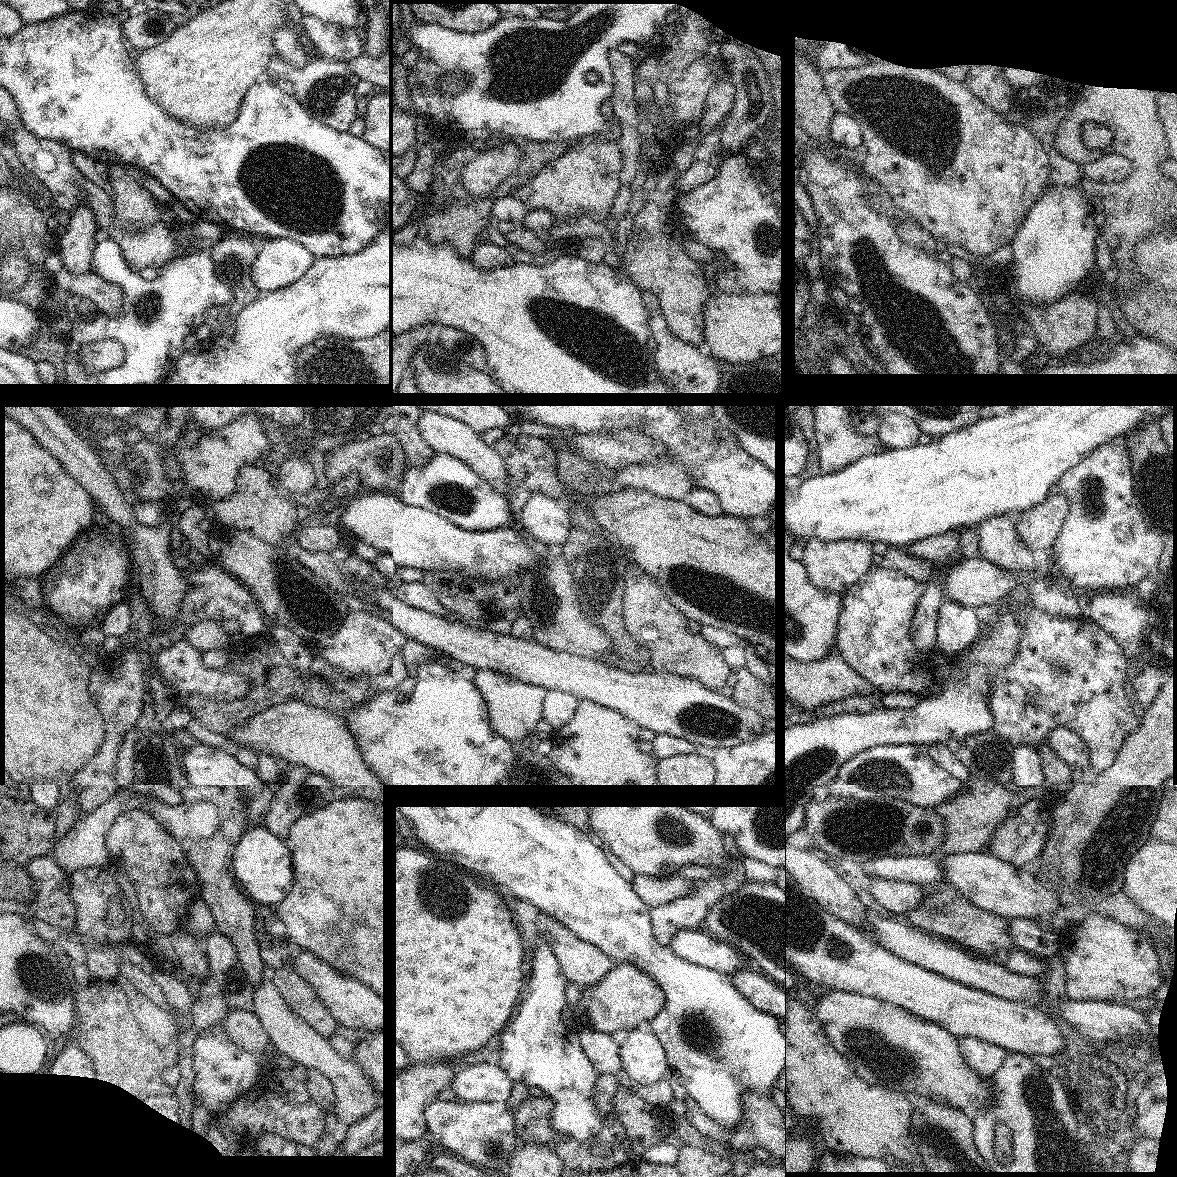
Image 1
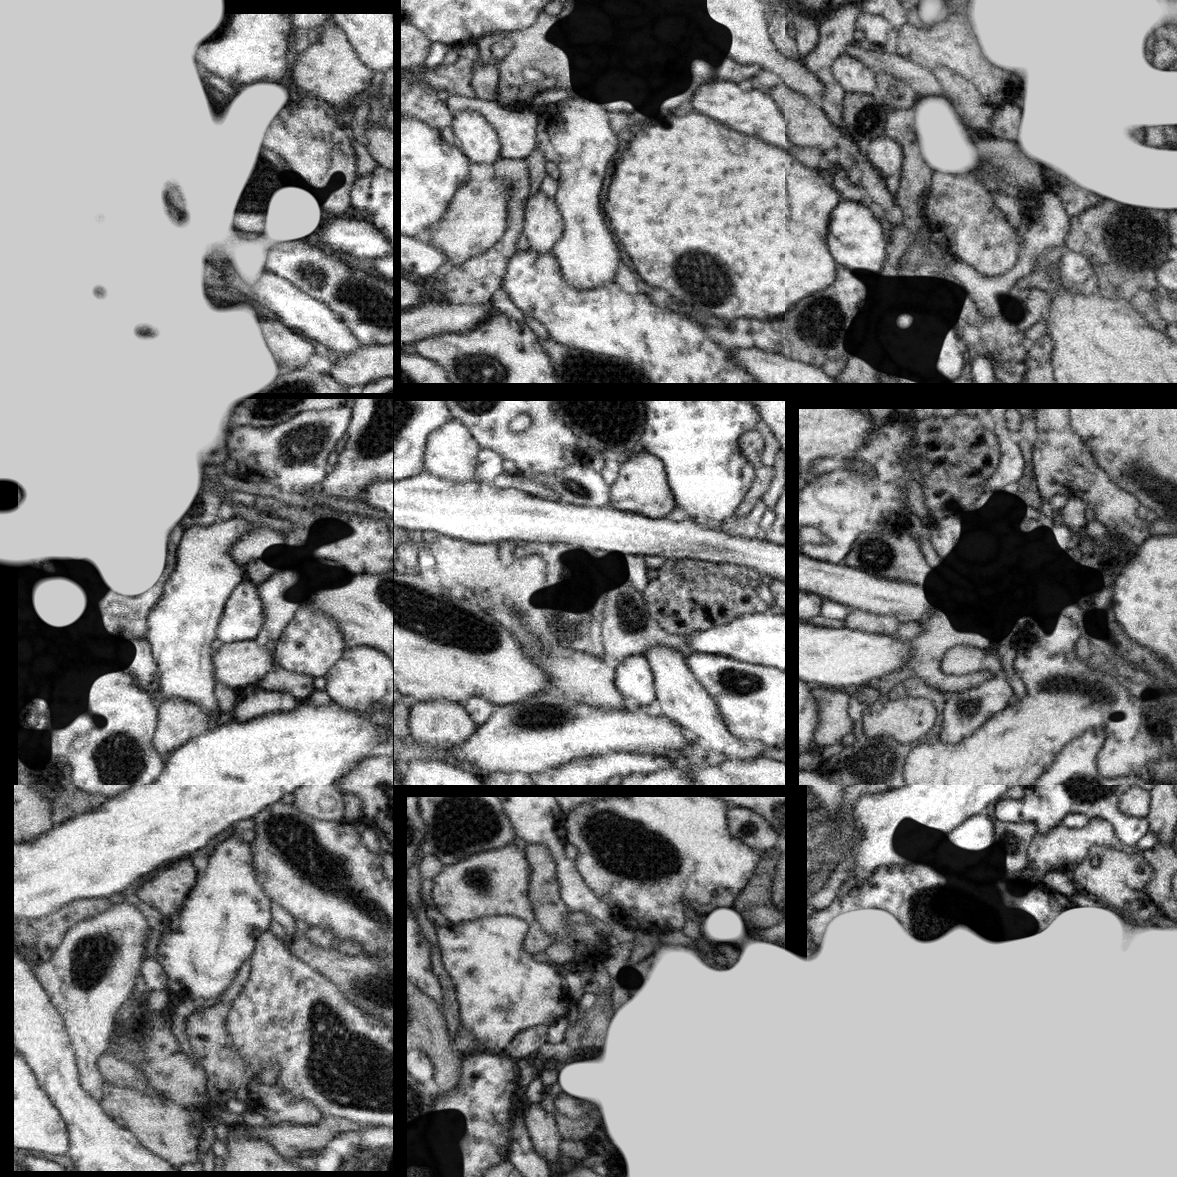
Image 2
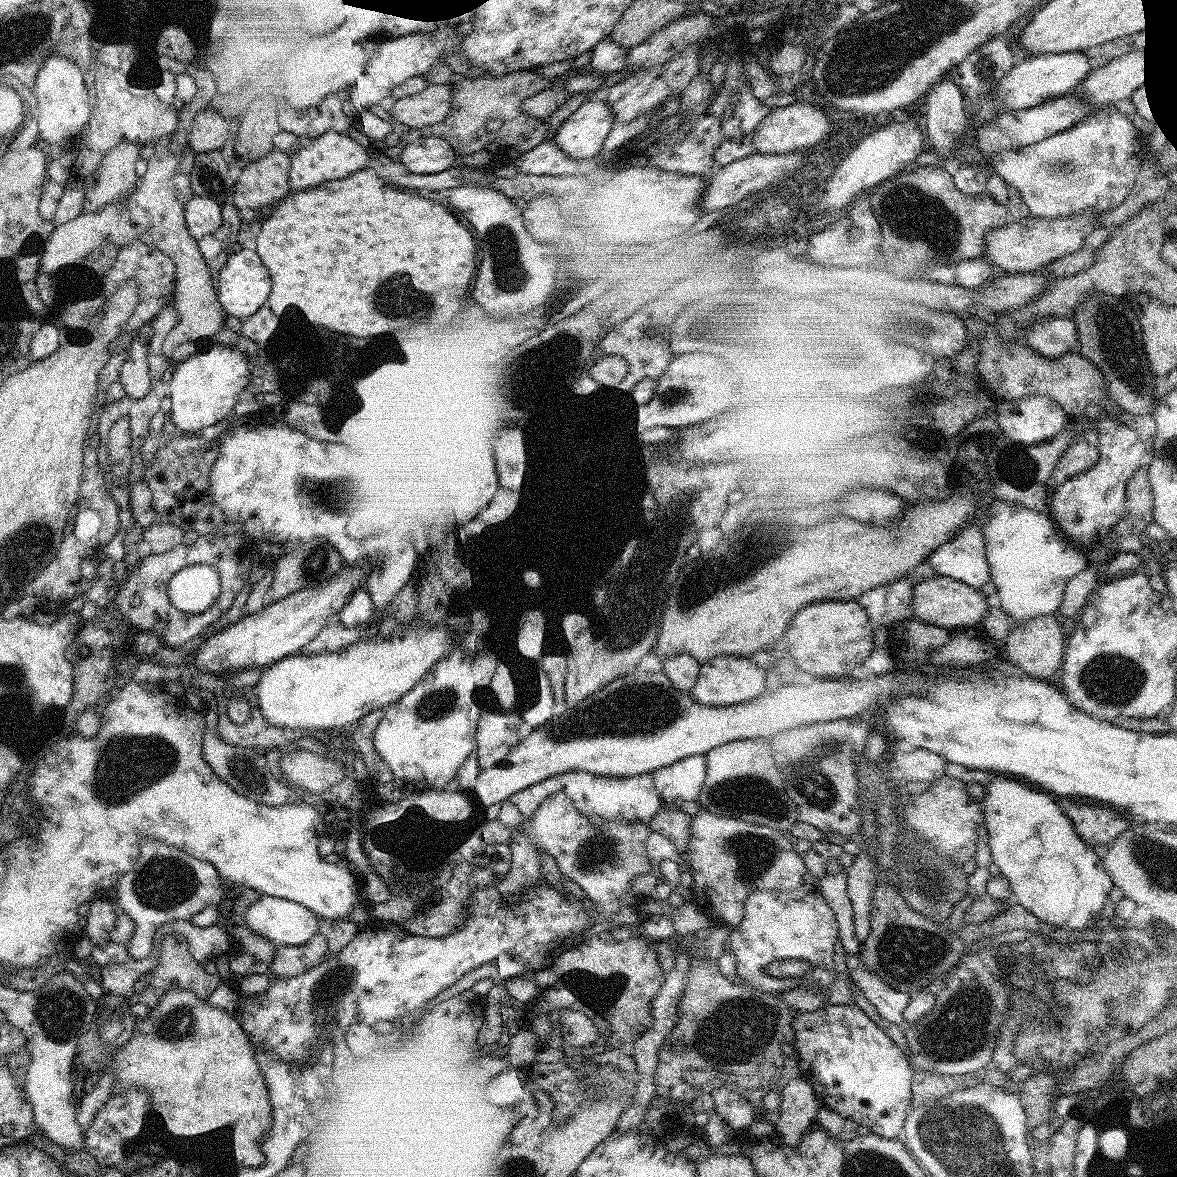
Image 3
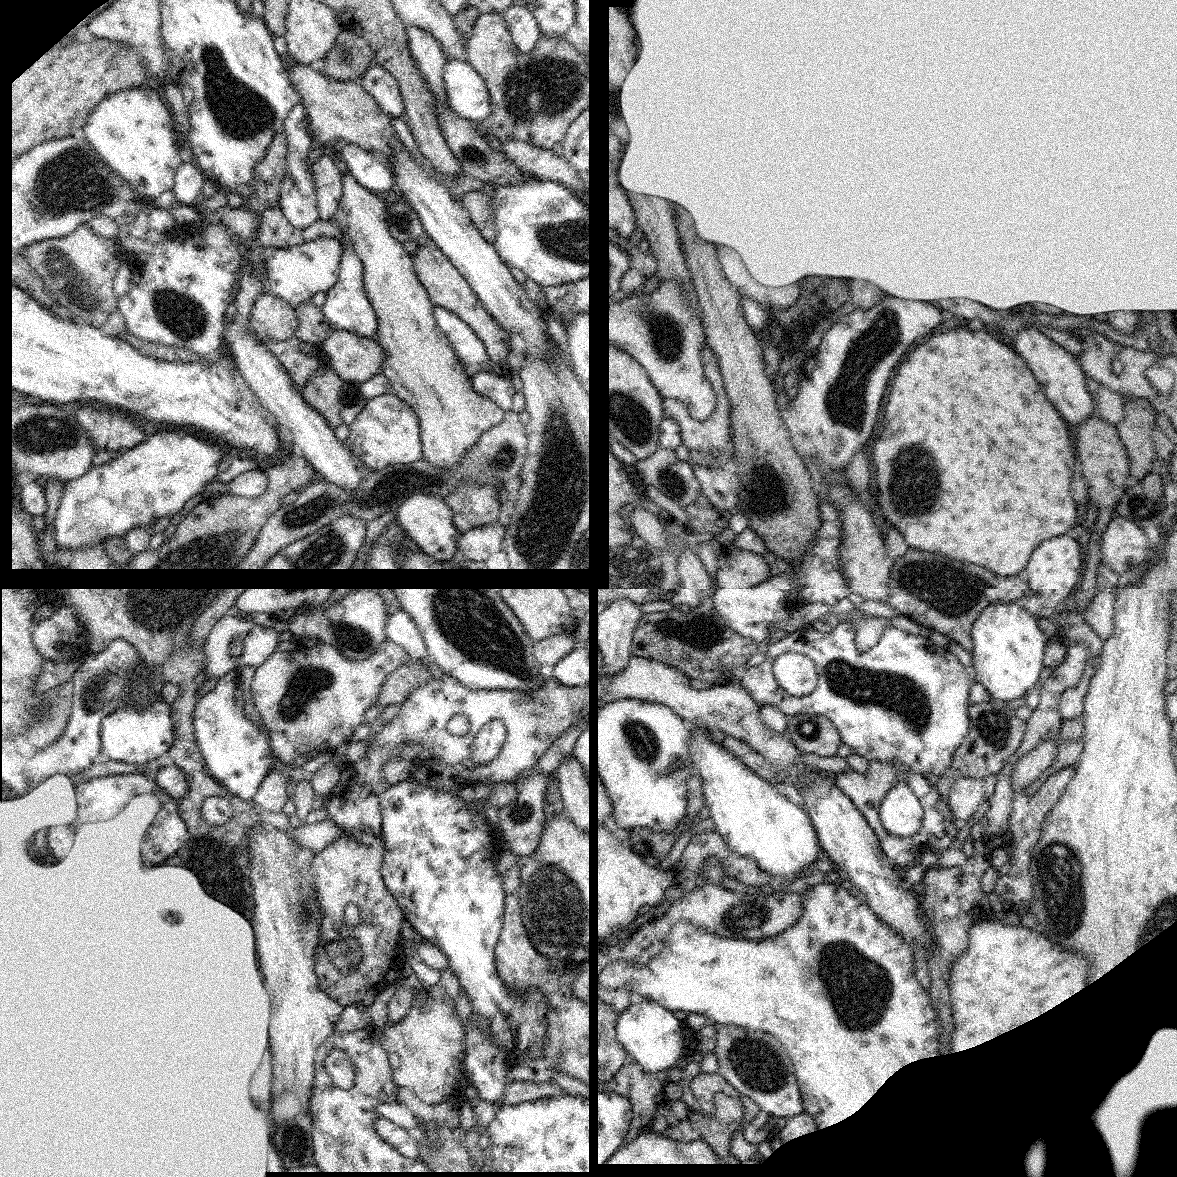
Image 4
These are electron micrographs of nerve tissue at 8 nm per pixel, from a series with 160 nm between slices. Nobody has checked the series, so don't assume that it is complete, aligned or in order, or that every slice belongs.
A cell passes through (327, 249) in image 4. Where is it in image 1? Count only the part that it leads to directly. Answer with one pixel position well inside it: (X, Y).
(770, 824)

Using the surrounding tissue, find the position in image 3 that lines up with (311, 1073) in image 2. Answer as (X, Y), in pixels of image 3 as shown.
(1003, 1027)

